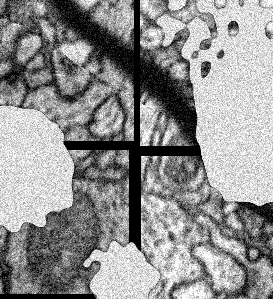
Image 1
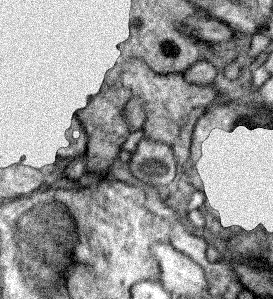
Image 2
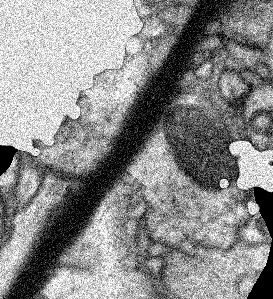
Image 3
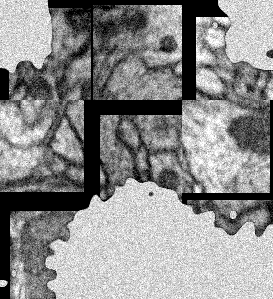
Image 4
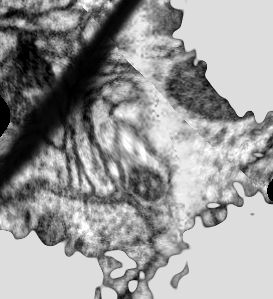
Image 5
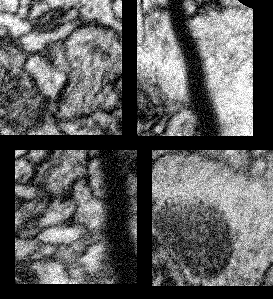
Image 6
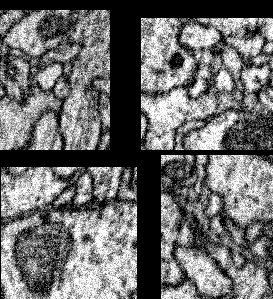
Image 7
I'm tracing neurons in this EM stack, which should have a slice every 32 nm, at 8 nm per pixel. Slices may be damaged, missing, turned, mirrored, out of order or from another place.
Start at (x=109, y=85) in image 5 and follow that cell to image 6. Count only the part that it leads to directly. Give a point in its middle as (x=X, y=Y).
(x=19, y=170)

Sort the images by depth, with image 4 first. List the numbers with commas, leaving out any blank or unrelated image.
4, 2, 1, 7, 3, 6, 5

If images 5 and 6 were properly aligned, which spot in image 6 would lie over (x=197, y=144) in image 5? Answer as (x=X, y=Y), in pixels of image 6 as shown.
(x=248, y=234)

